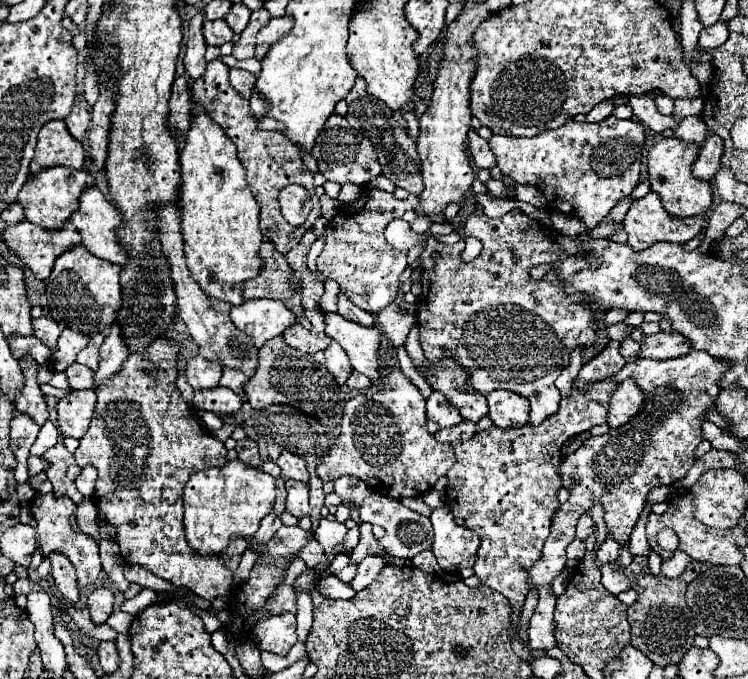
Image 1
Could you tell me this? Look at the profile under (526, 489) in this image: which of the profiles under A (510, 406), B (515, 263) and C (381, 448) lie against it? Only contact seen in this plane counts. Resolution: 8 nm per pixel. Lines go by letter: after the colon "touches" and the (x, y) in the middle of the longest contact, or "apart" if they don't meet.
A: touches (510, 427)
B: touches (548, 416)
C: touches (454, 459)

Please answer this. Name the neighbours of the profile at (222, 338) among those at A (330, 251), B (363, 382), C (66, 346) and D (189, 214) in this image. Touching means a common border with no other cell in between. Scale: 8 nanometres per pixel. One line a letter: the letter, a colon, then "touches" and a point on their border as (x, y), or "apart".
A: apart
B: apart
C: apart
D: touches (188, 266)

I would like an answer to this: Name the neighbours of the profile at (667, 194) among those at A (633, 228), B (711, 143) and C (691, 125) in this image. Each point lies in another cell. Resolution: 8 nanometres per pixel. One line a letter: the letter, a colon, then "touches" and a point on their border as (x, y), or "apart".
A: touches (668, 212)
B: touches (692, 169)
C: touches (687, 141)

